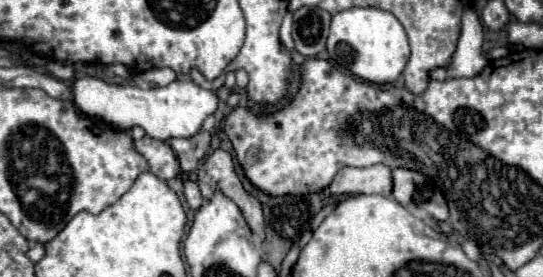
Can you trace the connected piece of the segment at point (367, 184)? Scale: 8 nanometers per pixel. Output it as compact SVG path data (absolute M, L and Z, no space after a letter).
M372 165L372 167L344 167L338 171L334 181L328 187L332 197L340 195L360 195L360 193L378 193L390 195L392 191L392 177L386 165Z

